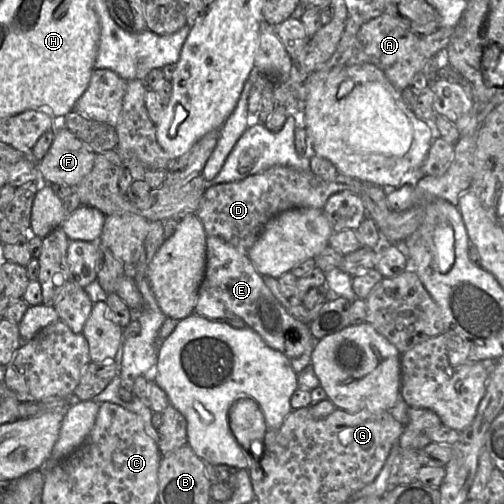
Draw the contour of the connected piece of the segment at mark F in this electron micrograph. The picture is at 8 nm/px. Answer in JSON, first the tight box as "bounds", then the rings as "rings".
{"bounds":[36,126,96,187],"rings":[[[56,126],[54,139],[49,150],[40,161],[36,161],[40,181],[43,183],[63,183],[75,187],[91,172],[95,157],[96,153],[90,150],[68,128]]]}

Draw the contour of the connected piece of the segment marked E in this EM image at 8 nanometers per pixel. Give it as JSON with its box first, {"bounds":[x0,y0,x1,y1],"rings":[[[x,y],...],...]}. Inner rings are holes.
{"bounds":[194,236,316,359],"rings":[[[207,236],[206,239],[206,269],[198,290],[194,313],[211,320],[238,316],[257,332],[270,348],[283,353],[289,359],[300,357],[307,348],[314,348],[316,339],[309,329],[309,324],[287,312],[265,285],[248,253],[239,251],[217,236]]]}

